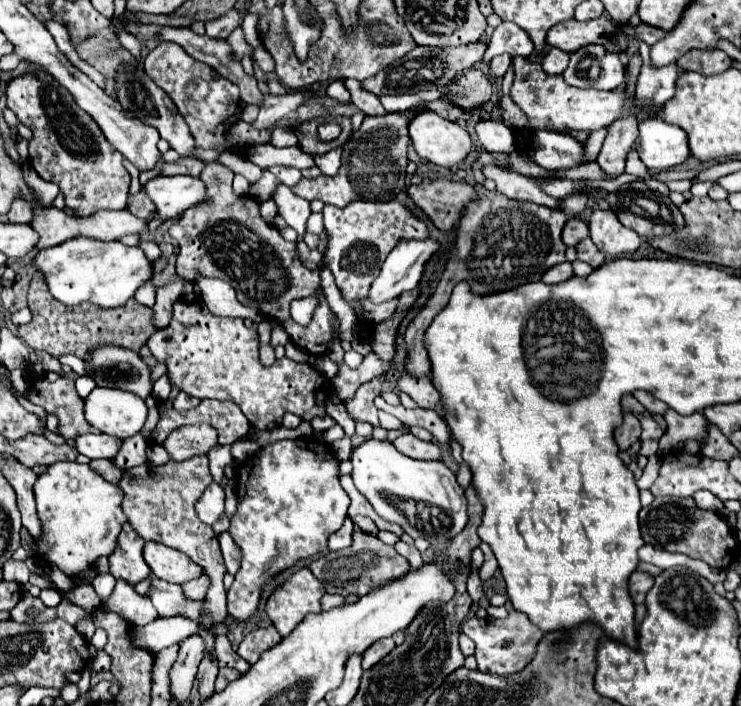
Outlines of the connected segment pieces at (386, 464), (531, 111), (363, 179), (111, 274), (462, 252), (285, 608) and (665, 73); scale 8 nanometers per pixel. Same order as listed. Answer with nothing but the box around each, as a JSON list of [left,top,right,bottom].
[[350,441,468,543],[510,57,626,131],[292,101,464,207],[34,237,152,309],[404,189,590,377],[266,569,324,637],[636,41,678,105]]

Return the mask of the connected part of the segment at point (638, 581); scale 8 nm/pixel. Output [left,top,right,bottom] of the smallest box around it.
[630,571,654,605]

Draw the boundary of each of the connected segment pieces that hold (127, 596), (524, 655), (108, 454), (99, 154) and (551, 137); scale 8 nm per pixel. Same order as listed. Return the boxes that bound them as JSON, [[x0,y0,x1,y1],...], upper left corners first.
[[102,583,158,627],[462,611,544,675],[74,433,122,459],[6,73,130,217],[532,131,582,171]]

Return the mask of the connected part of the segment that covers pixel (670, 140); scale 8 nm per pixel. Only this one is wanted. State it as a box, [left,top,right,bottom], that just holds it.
[635,117,690,171]

